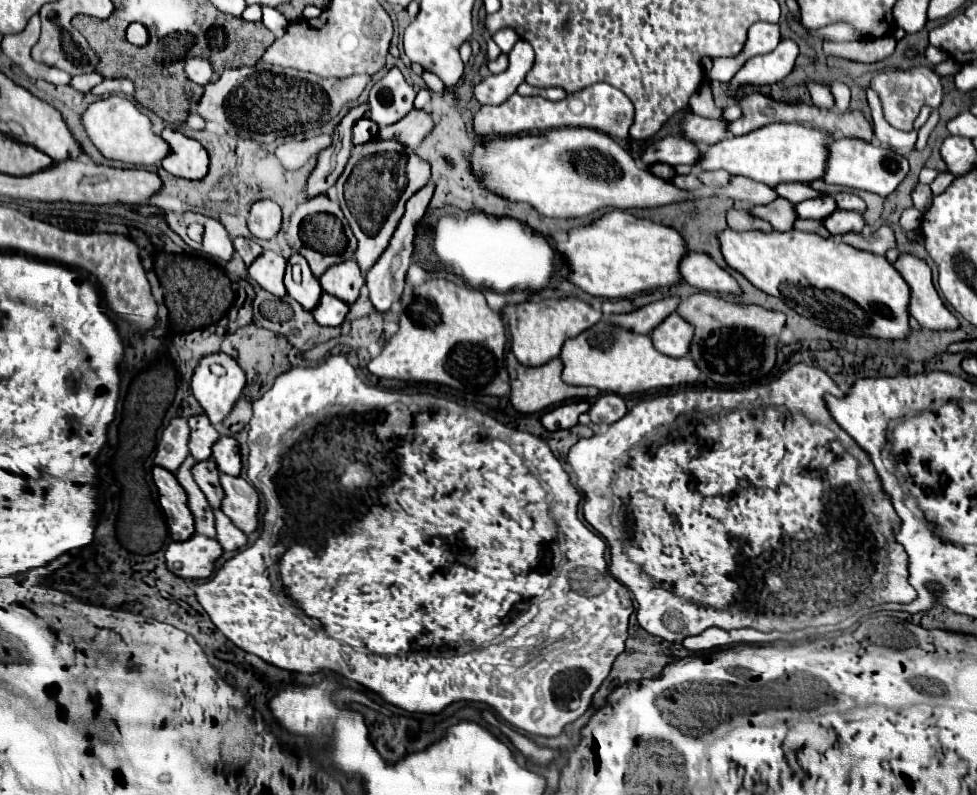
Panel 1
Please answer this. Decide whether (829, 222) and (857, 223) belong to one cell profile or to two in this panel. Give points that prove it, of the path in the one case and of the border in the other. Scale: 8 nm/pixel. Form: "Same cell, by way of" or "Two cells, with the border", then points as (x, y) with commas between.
Same cell, by way of (835, 229), (848, 221)

